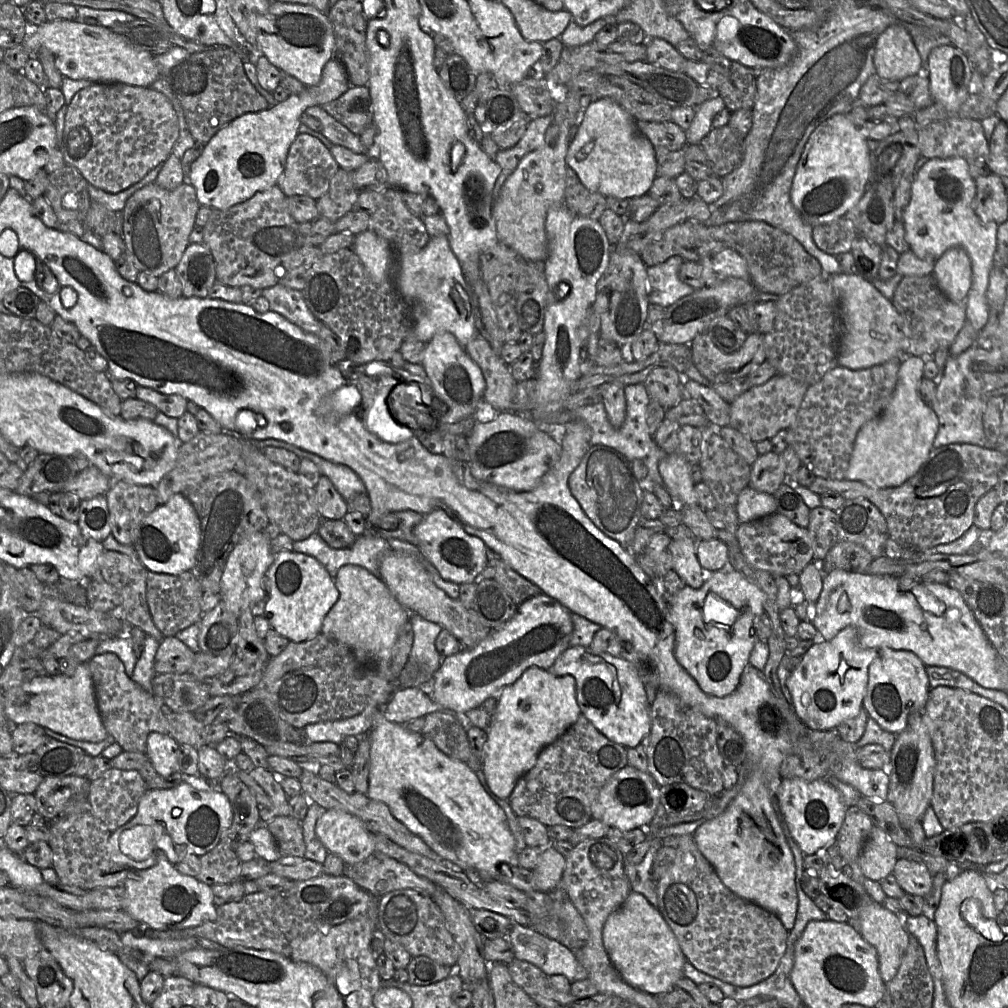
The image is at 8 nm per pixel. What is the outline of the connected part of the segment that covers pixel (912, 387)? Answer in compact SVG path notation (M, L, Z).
M903 356L893 396L885 410L860 428L845 474L845 480L859 481L871 488L898 487L914 476L928 459L939 429L931 405L921 396L926 358Z

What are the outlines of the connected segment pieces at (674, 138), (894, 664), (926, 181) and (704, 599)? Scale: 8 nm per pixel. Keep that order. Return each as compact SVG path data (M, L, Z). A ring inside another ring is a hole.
M636 120L639 132L651 142L657 164L662 164L667 156L686 146L686 132L673 121L648 122Z
M883 647L868 669L864 708L881 728L898 735L906 729L910 714L923 712L930 685L926 665L912 651Z
M964 158L927 159L916 172L911 190L911 199L903 217L910 250L921 259L935 261L952 247L960 247L967 252L972 263L972 286L965 301L966 320L980 332L989 319L986 292L994 267L999 224L983 222L976 213L976 183Z
M702 568L703 585L696 589L684 586L675 595L669 608L675 629L675 658L694 678L706 694L725 697L733 693L740 683L744 668L749 664L750 653L758 640L757 628L764 612L765 593L744 575L736 571L708 571Z

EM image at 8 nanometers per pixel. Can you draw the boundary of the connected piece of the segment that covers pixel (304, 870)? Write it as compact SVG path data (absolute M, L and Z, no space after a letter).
M281 856L269 867L271 873L289 880L308 880L324 873L323 864L303 857Z

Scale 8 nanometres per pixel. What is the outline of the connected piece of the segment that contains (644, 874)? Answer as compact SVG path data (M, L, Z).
M653 839L653 844L647 851L643 860L636 865L624 865L632 892L642 894L648 902L657 908L657 882L652 879L651 870L654 857L661 846L661 840Z

